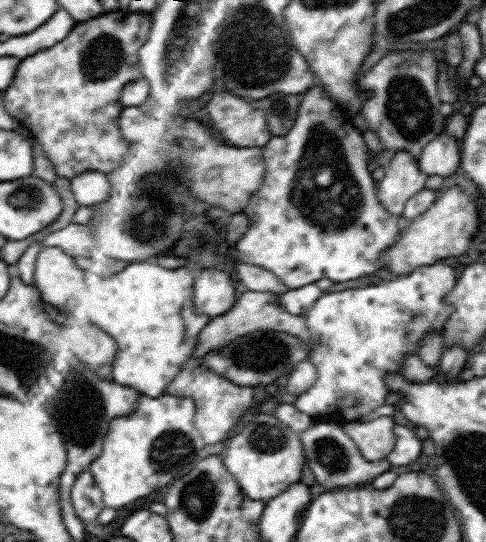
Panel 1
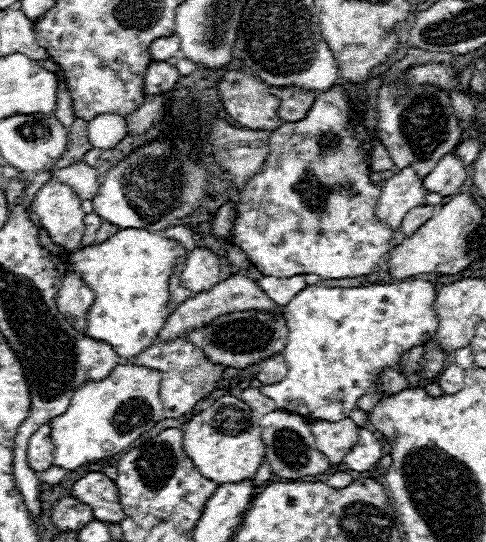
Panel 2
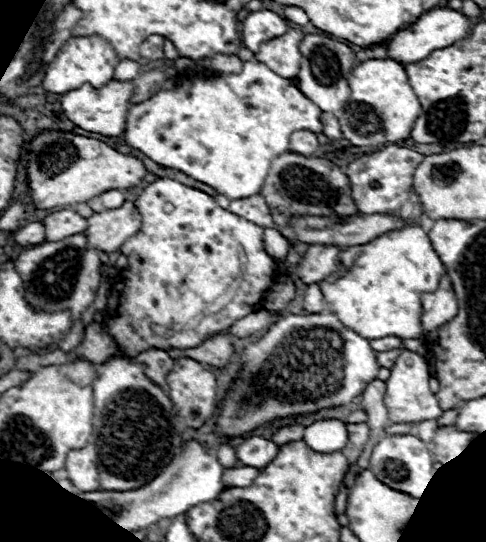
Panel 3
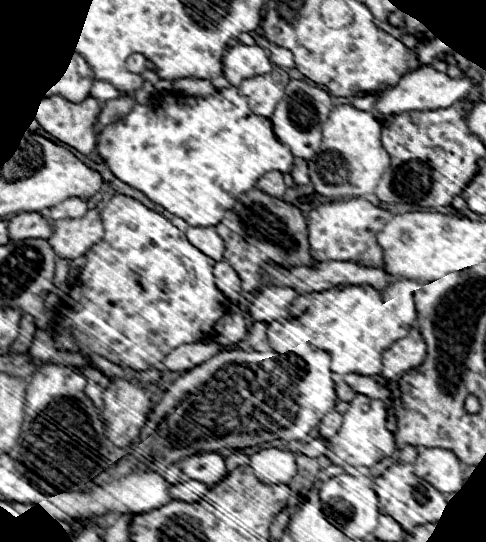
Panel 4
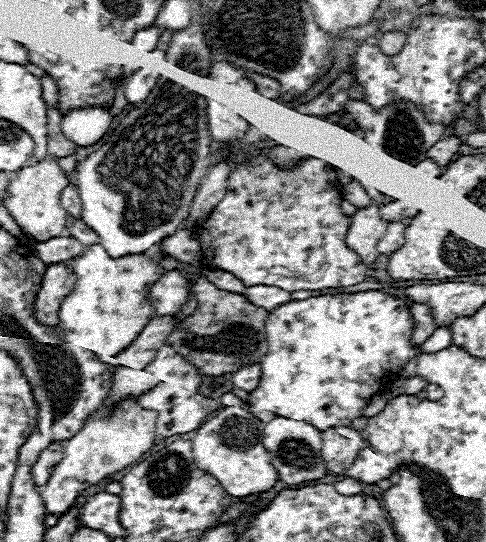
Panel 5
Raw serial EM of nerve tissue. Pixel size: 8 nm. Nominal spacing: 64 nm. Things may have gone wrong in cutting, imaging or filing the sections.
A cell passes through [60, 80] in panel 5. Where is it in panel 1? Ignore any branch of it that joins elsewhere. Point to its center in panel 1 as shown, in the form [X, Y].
[69, 95]

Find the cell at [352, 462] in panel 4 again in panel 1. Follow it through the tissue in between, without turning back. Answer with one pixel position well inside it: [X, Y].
[60, 280]

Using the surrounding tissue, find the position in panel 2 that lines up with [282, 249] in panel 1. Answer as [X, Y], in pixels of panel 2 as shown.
[277, 236]

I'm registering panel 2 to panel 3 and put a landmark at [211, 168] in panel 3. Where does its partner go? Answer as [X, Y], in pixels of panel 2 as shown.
[338, 304]

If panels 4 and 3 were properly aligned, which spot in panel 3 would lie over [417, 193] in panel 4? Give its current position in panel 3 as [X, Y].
[451, 131]

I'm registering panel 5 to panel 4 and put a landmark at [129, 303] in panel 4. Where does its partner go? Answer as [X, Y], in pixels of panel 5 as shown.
[287, 201]

